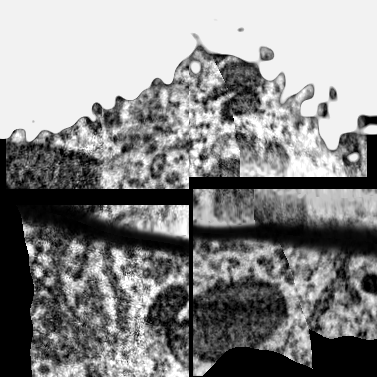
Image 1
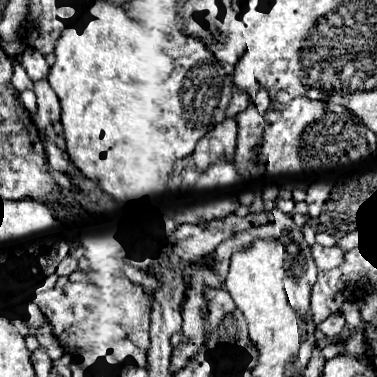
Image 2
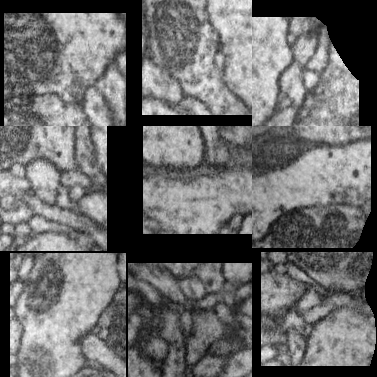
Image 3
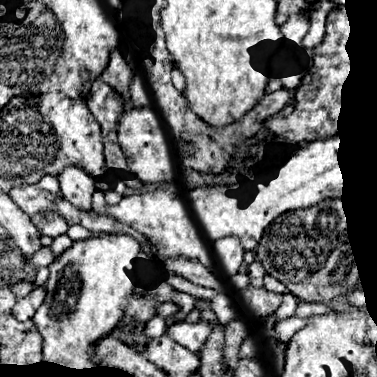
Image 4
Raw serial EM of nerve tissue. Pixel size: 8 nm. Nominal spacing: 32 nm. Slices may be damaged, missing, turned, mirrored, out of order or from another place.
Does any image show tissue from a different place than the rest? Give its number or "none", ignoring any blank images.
1

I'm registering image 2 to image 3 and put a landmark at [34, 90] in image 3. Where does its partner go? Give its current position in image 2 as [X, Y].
[320, 95]

